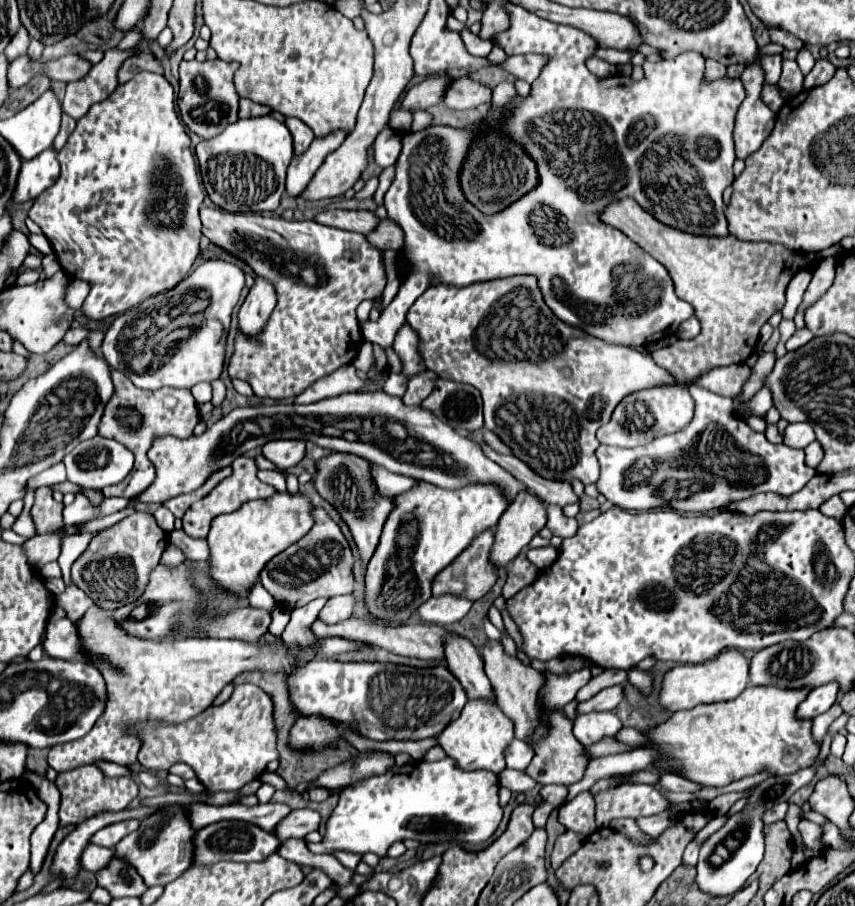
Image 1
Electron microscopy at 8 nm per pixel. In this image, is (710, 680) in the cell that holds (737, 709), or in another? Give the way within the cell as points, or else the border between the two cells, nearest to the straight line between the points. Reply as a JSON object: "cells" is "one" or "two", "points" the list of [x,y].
{"cells":"two","points":[[672,713],[690,710],[701,704],[714,704],[737,699],[737,696],[742,694],[749,684]]}

